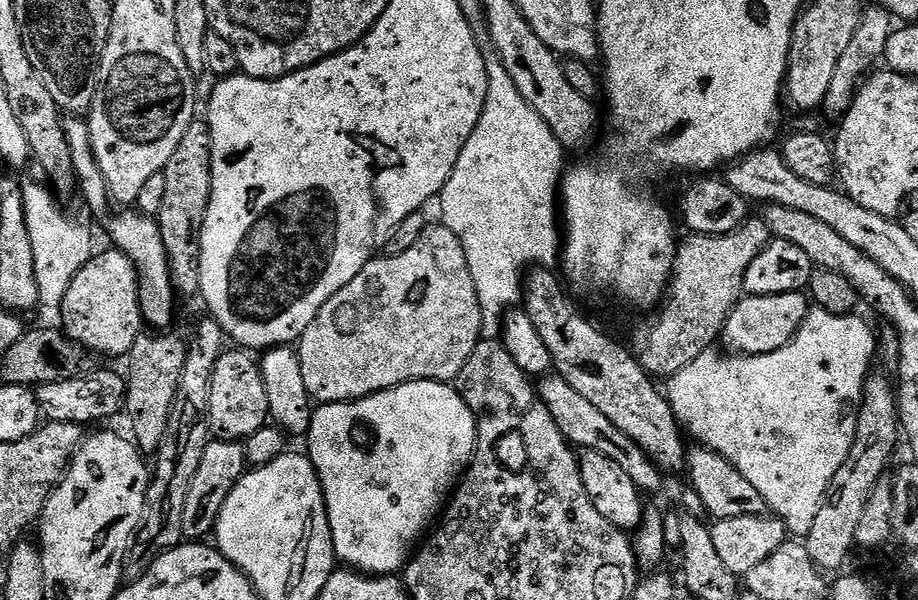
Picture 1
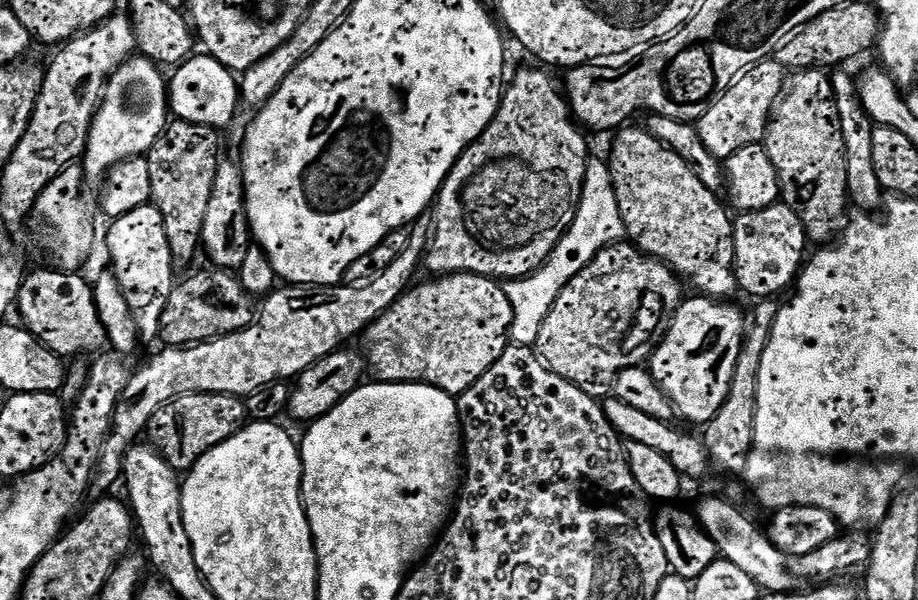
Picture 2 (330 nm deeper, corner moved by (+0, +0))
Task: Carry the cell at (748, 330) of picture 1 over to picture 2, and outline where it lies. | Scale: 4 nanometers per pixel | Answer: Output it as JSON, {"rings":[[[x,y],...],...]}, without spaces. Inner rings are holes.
{"rings":[[[692,294],[681,300],[664,333],[663,342],[653,352],[650,361],[654,382],[658,382],[658,386],[667,394],[673,409],[679,415],[681,412],[690,423],[699,426],[708,425],[726,402],[726,394],[730,394],[730,382],[734,382],[734,366],[738,366],[738,354],[742,354],[746,316],[728,303],[732,302],[721,302],[703,294]]]}

